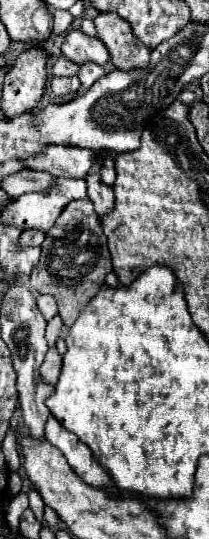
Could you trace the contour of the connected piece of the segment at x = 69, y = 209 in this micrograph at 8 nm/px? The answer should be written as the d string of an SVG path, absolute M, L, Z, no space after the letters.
M88 199L68 203L56 219L54 227L46 233L46 241L40 247L42 257L30 275L30 287L56 299L58 315L66 327L78 319L80 309L100 291L106 275L112 271L112 259L106 243L108 241L102 233L100 219L92 201Z

